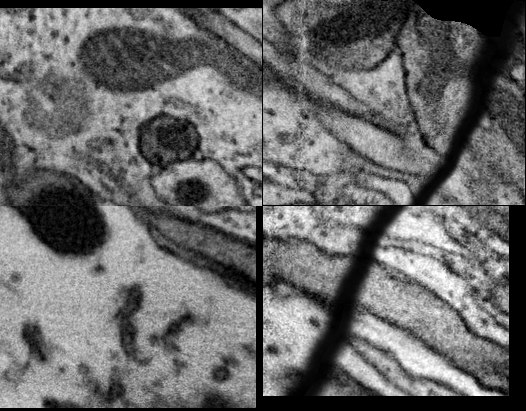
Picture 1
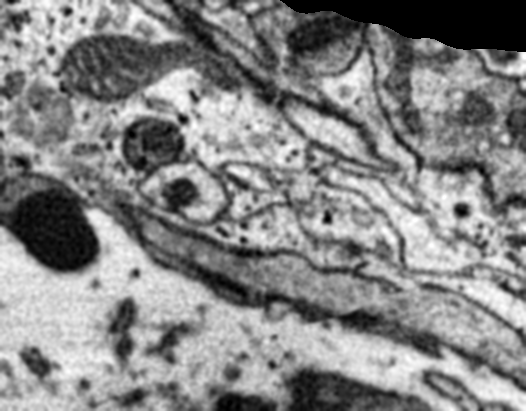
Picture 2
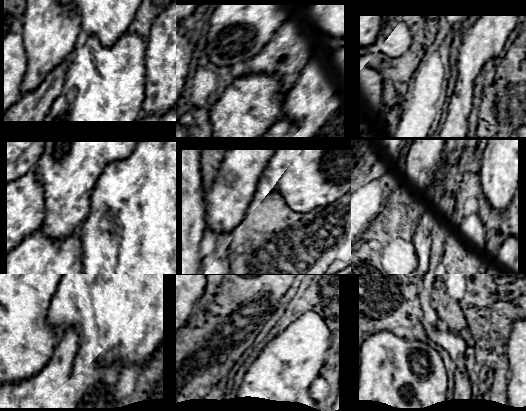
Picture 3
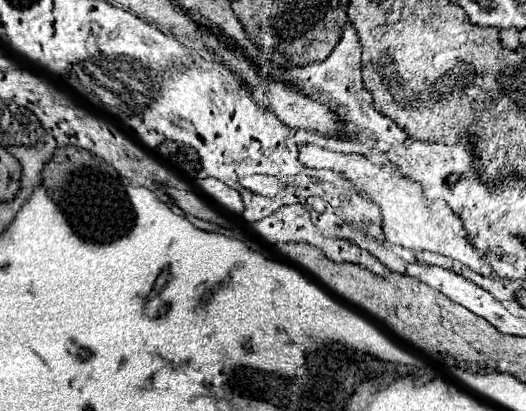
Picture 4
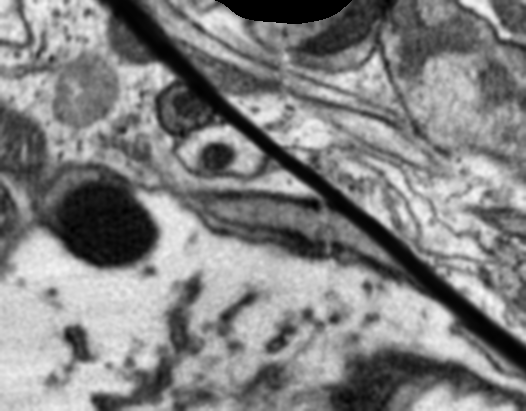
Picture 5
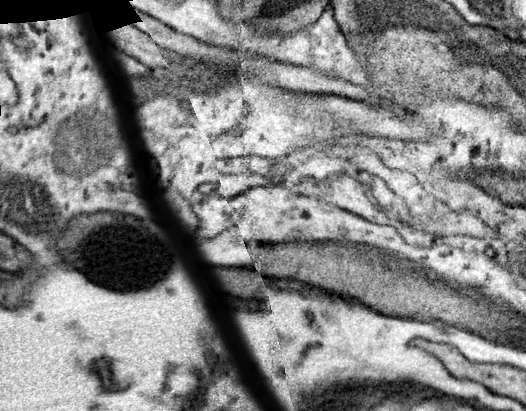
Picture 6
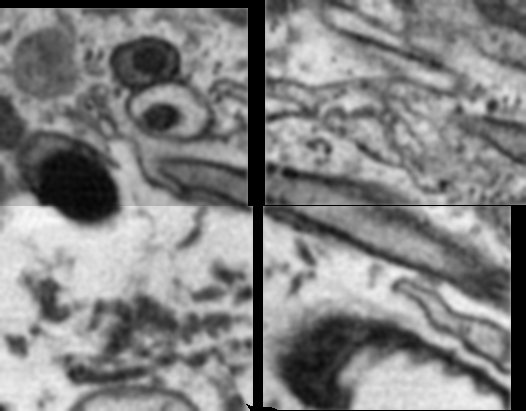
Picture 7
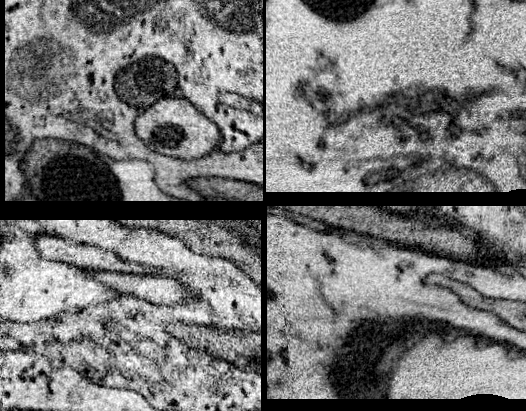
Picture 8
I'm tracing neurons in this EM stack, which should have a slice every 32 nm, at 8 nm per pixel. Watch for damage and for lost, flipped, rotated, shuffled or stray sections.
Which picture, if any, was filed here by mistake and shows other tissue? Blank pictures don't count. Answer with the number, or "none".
3

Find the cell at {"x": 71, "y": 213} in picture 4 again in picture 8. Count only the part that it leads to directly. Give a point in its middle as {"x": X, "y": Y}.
{"x": 67, "y": 179}

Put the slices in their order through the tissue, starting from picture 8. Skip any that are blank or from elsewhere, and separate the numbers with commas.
8, 7, 6, 5, 1, 2, 4

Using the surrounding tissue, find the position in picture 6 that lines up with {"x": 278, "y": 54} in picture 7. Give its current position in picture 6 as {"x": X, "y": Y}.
{"x": 234, "y": 131}

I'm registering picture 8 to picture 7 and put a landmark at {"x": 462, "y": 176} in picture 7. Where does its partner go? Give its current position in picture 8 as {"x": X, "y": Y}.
{"x": 194, "y": 393}

